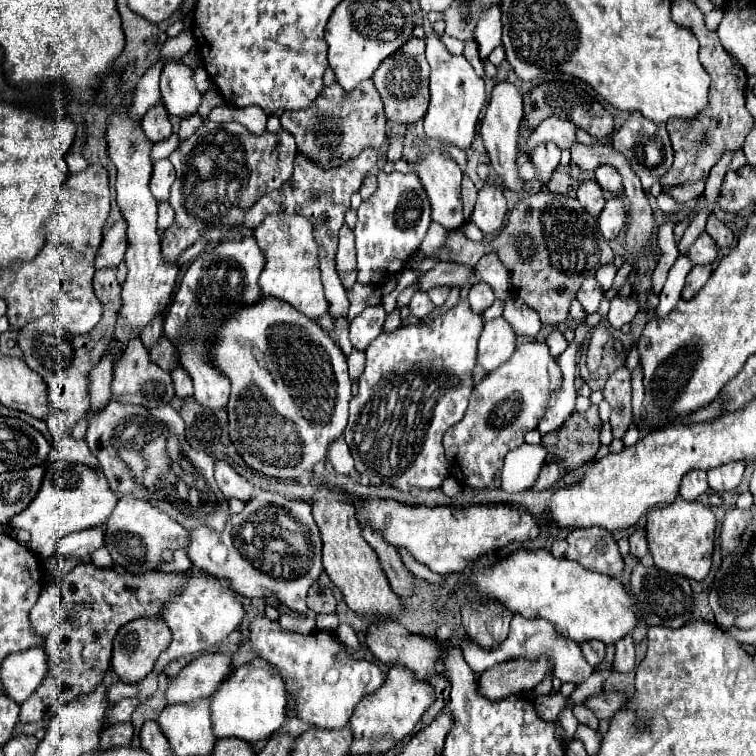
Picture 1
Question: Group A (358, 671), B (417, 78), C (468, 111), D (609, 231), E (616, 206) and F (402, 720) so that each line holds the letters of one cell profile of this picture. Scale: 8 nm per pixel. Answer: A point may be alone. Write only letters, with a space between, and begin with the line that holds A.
A
B
C
D E
F

